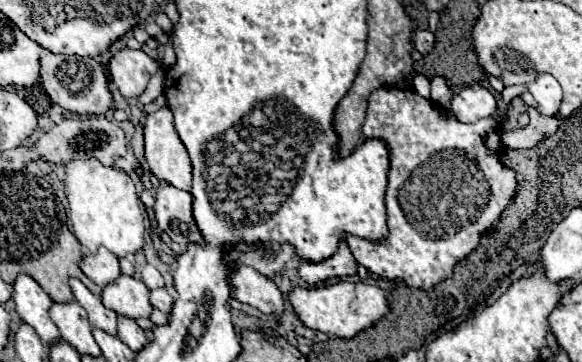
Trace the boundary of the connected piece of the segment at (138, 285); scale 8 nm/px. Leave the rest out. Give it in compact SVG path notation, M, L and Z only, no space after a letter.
M120 275L116 283L104 287L104 291L102 291L104 307L108 307L128 319L150 317L152 305L148 301L148 297L150 297L148 287L140 279L126 277L126 275Z

